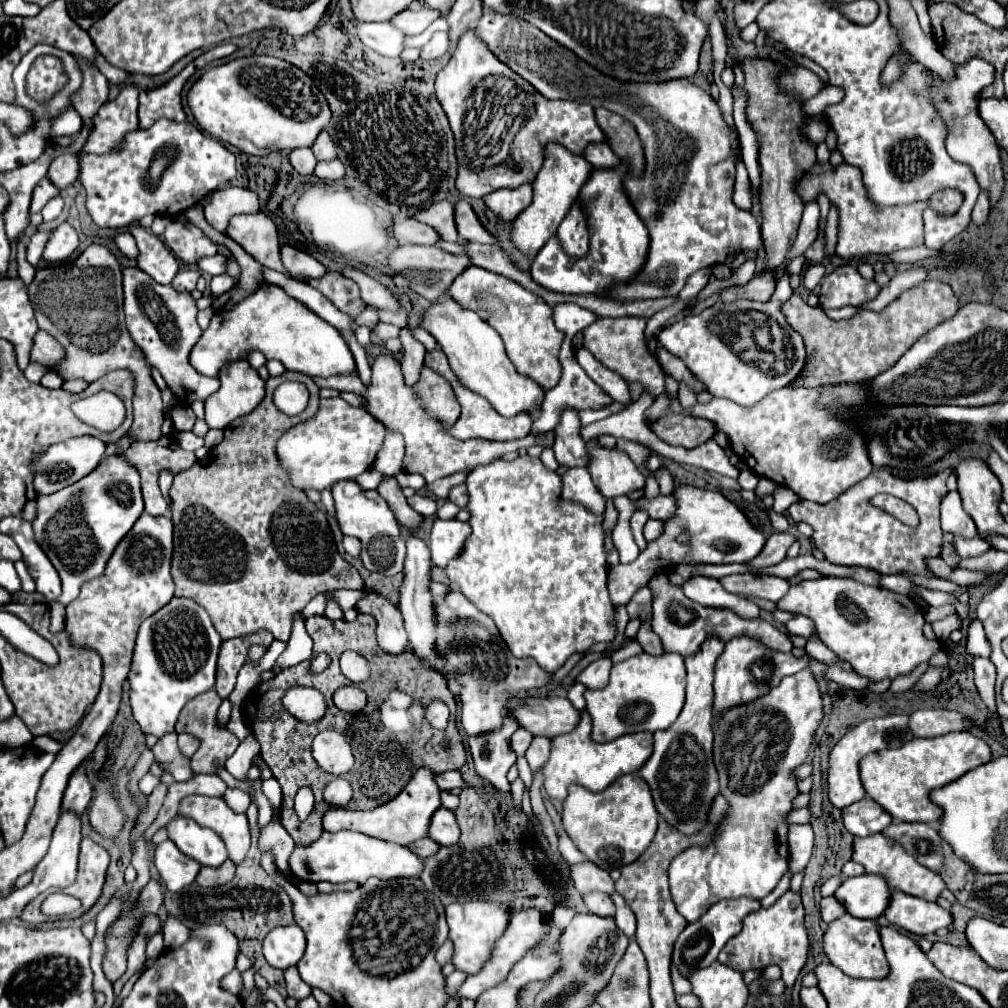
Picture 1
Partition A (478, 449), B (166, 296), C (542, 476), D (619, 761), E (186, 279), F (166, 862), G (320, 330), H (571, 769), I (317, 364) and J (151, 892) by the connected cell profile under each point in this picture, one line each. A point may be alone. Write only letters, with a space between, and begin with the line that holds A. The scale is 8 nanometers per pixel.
A
B
C
D H
E
F
G I
J

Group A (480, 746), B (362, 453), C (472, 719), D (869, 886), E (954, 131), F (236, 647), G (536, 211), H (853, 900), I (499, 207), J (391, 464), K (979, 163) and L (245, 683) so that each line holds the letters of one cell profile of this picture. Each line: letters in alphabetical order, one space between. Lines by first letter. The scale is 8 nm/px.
A
B
C
D H
E K
F
G
I
J
L

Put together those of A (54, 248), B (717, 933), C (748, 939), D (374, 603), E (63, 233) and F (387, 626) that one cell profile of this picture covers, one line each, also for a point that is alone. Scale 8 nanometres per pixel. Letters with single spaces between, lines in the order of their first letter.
A E
B
C
D F

